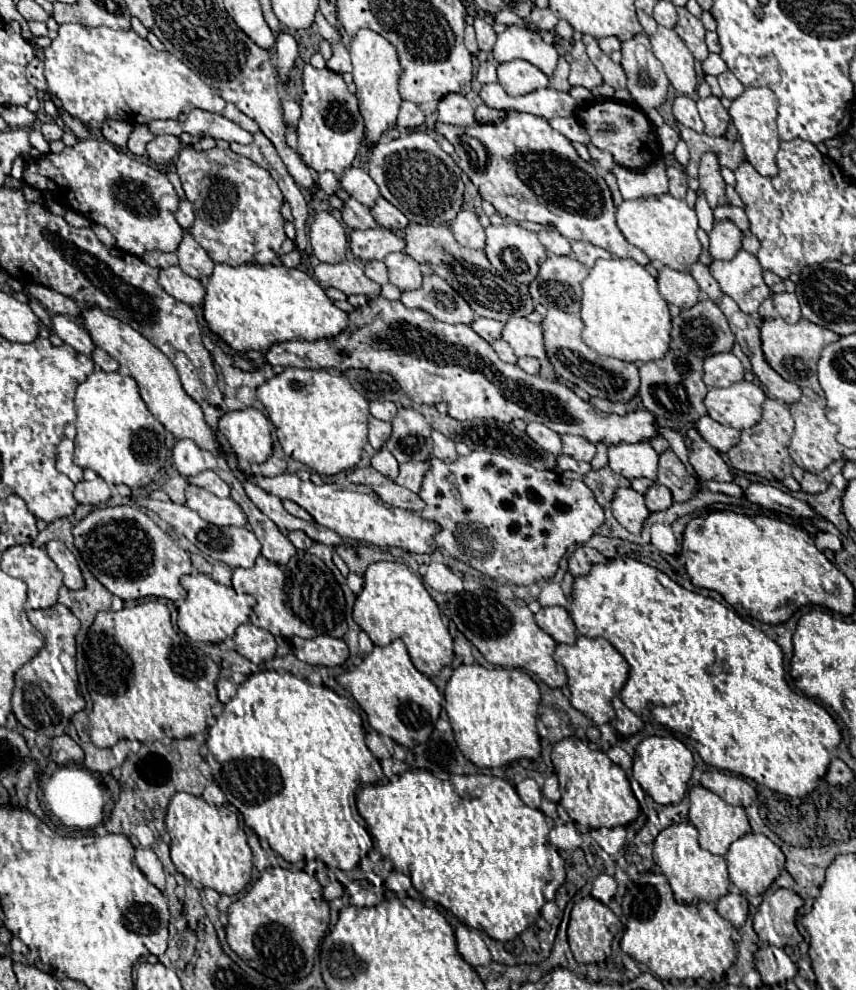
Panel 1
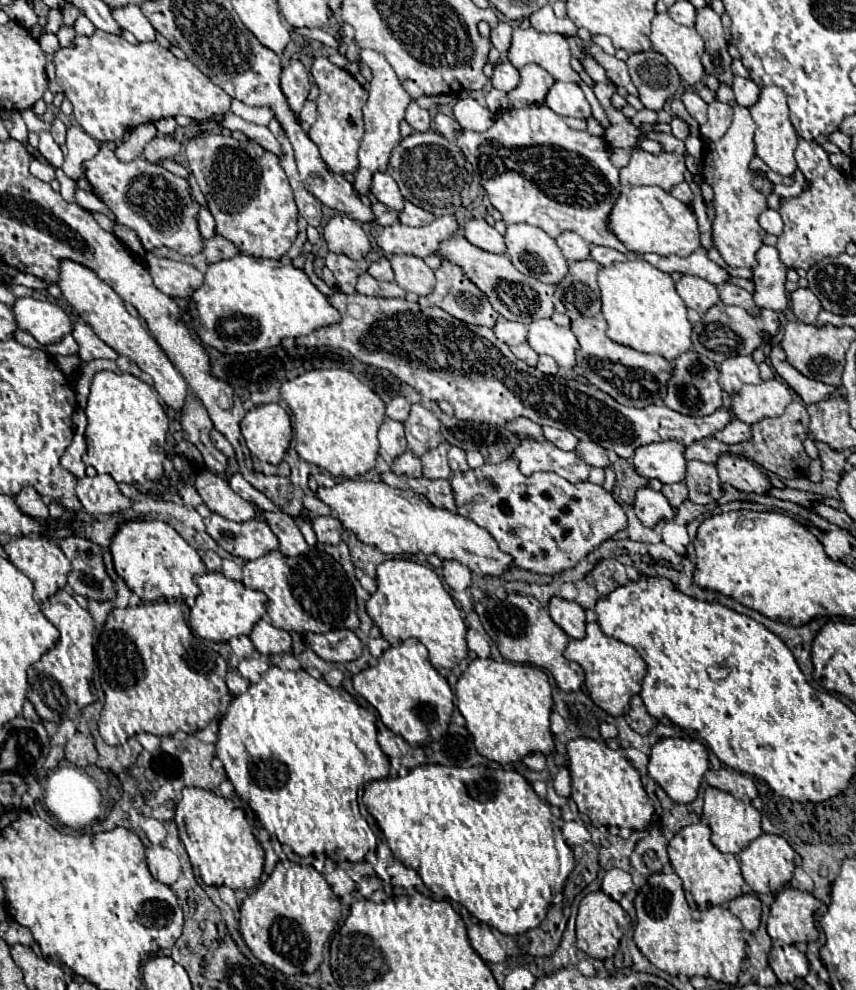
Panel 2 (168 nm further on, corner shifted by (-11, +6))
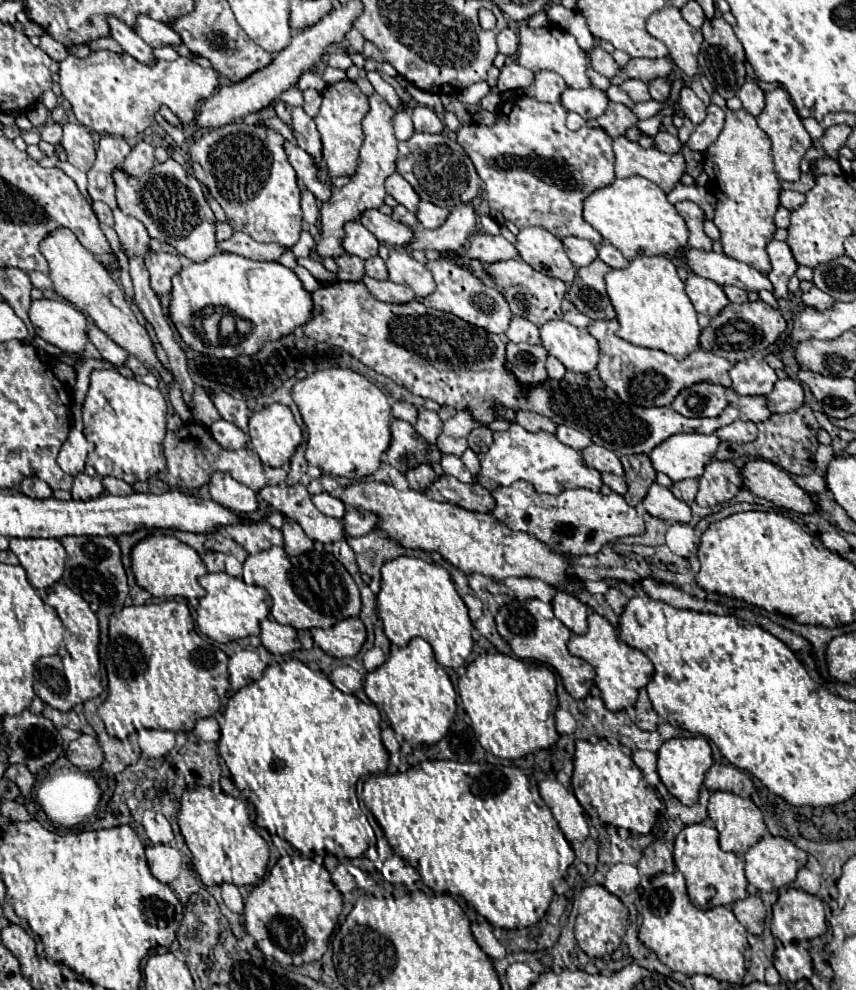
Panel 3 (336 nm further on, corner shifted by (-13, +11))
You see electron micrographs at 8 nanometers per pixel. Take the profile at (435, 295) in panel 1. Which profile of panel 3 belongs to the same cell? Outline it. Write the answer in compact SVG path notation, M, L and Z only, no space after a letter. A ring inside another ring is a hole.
M432 260L426 264L436 280L436 292L424 298L424 304L434 310L442 310L466 320L472 326L478 326L492 334L504 334L512 320L512 312L508 308L506 298L492 286L486 286L482 280L476 280L466 268L456 268L456 264L448 264L448 260Z

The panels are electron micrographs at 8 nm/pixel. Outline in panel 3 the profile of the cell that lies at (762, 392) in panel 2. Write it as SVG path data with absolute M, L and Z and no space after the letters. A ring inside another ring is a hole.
M792 378L778 380L772 394L768 394L768 406L774 414L796 412L800 406L804 406L804 386Z

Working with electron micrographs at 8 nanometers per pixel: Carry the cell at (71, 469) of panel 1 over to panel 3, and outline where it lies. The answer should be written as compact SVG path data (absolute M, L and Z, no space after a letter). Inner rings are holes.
M74 426L70 430L70 434L68 434L68 440L60 448L58 464L66 474L76 476L76 474L80 474L84 470L86 456L88 456L88 440L84 438L82 430Z

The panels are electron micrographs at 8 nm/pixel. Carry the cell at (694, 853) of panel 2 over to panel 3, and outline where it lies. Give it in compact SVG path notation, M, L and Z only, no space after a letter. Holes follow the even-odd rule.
M692 824L686 826L674 846L676 868L684 874L688 896L696 908L708 910L714 906L728 906L736 900L748 896L746 892L746 876L744 876L744 856L722 852L718 846L718 830L708 824Z

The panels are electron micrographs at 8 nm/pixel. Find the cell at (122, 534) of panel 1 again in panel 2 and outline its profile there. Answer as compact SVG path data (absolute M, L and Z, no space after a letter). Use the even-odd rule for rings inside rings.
M160 519L122 521L110 539L110 555L116 573L124 579L128 589L144 601L196 597L200 589L194 583L194 575L208 573L198 551L190 547L170 523Z

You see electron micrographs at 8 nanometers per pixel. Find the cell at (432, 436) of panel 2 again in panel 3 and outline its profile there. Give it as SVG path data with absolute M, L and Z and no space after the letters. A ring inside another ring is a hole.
M420 408L418 410L418 422L414 428L422 438L426 438L428 442L434 442L438 438L438 434L442 432L442 420L438 418L436 412Z

